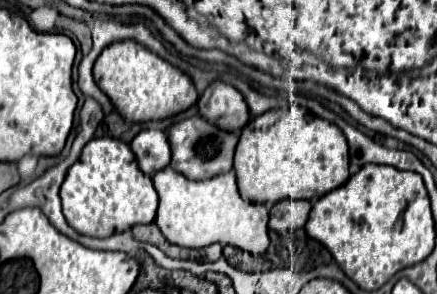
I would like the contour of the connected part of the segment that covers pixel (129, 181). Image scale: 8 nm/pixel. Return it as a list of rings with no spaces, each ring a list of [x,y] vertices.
[[[101,137],[101,139],[91,139],[79,157],[77,163],[71,165],[67,171],[65,183],[61,185],[61,201],[63,201],[63,215],[67,223],[75,229],[81,231],[89,237],[109,237],[113,233],[121,233],[125,229],[131,229],[133,225],[139,223],[153,223],[155,211],[157,211],[157,191],[153,187],[153,181],[149,175],[145,175],[127,143],[121,139],[113,137]]]

